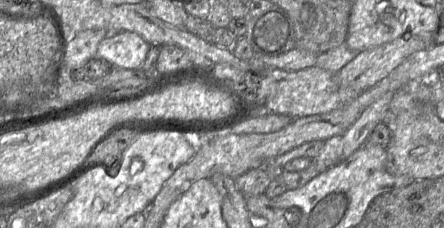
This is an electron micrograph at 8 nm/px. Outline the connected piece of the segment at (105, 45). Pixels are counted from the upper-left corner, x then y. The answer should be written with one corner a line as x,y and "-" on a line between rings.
134,32
107,35
99,44
96,57
128,70
141,69
151,45

